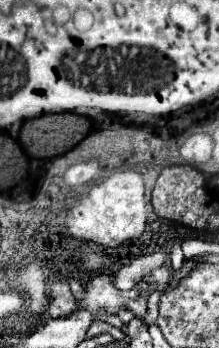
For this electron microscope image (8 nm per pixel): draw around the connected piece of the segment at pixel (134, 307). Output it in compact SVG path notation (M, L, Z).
M100 273L94 275L86 285L84 285L84 293L82 299L76 299L76 311L90 311L92 315L102 313L102 309L106 313L118 313L122 307L130 309L136 317L144 317L146 315L146 299L148 295L138 295L138 289L144 289L146 281L140 281L132 291L118 291L108 273Z

